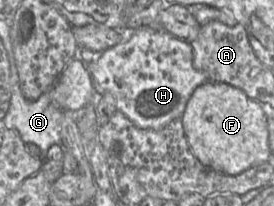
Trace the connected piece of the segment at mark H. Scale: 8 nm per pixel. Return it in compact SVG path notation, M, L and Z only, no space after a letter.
M148 26L121 31L123 31L123 39L102 51L88 64L96 94L111 93L115 97L117 111L122 112L138 128L161 129L170 121L181 118L194 90L210 80L204 73L194 68L193 48L190 42L164 30Z

